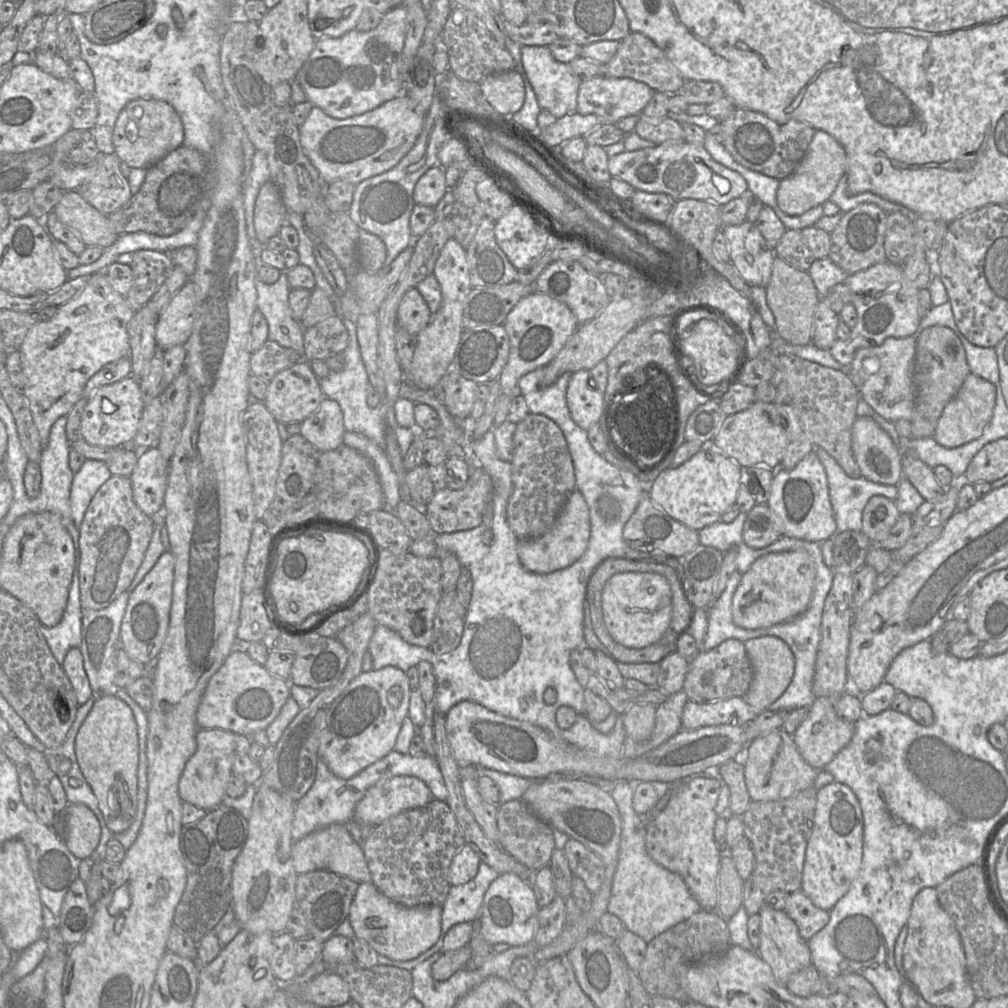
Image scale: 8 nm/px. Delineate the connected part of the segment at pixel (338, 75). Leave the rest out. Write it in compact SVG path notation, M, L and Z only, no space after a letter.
M399 5L383 15L377 27L370 31L350 30L338 38L322 38L315 42L314 49L295 76L306 94L307 101L321 108L327 115L344 119L373 110L403 92L403 75L406 59L402 50L407 29L407 10Z

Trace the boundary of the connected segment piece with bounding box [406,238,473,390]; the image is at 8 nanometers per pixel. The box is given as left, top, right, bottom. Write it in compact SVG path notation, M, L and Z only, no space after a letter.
M450 238L442 248L436 261L433 275L437 279L442 301L439 310L431 315L428 325L416 335L416 347L406 380L423 390L435 388L442 377L450 370L462 328L462 313L466 298L473 288L470 281L466 248L456 239Z

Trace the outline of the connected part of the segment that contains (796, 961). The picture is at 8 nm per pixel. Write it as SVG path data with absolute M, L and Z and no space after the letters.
M765 903L760 909L759 915L761 925L758 954L770 966L775 978L786 985L792 974L812 964L808 941L801 937L796 923L786 911L775 910Z

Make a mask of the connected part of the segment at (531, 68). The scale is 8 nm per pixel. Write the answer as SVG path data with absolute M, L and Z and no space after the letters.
M522 46L522 66L541 109L548 110L556 118L577 112L577 99L581 79L575 76L569 63L557 61L547 46Z

